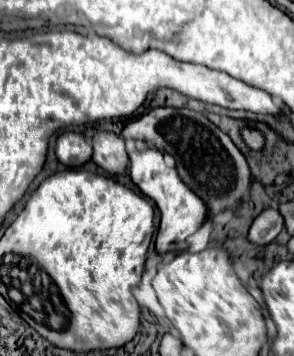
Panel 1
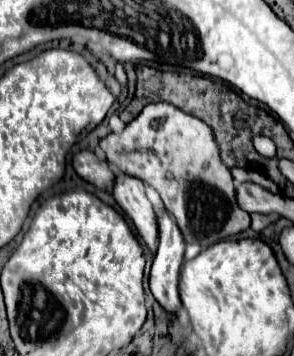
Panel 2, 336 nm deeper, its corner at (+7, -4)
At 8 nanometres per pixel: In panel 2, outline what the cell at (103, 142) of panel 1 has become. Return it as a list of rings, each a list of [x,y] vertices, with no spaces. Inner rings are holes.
[[[117,174],[113,186],[113,198],[123,212],[133,220],[141,238],[155,252],[157,246],[157,216],[151,202],[145,196],[145,186],[139,178]]]

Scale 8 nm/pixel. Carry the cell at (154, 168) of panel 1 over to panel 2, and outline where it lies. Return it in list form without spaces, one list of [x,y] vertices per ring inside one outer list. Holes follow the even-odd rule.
[[[163,208],[159,216],[159,248],[151,266],[149,288],[155,300],[167,312],[175,312],[181,304],[177,282],[179,282],[179,268],[183,262],[183,250],[185,240],[181,236],[181,230],[177,228],[177,222],[169,216],[169,212]]]

